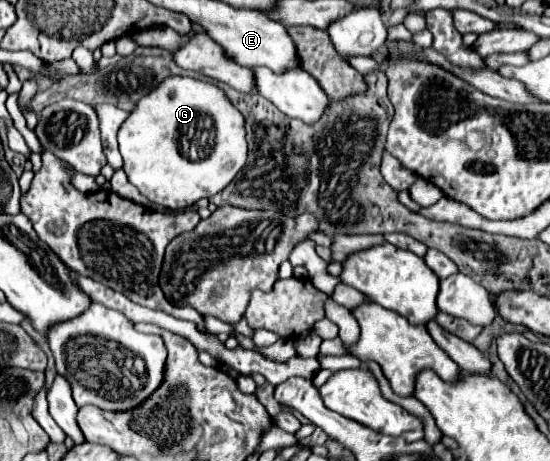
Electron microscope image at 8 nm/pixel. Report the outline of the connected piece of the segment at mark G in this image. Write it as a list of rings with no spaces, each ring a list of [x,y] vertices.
[[[167,77],[159,87],[149,91],[121,125],[117,139],[129,181],[149,201],[167,209],[187,209],[203,197],[223,191],[247,161],[243,115],[219,87],[193,77]]]

